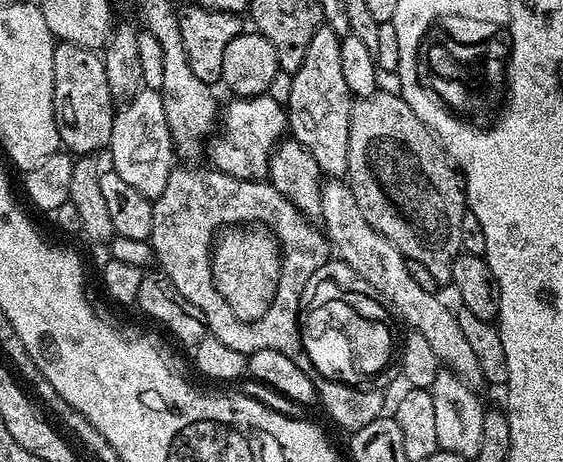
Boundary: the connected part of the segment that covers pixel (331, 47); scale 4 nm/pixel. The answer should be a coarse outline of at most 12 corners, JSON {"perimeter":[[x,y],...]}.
{"perimeter":[[317,28],[292,72],[287,131],[322,176],[349,170],[355,96],[342,36]]}

